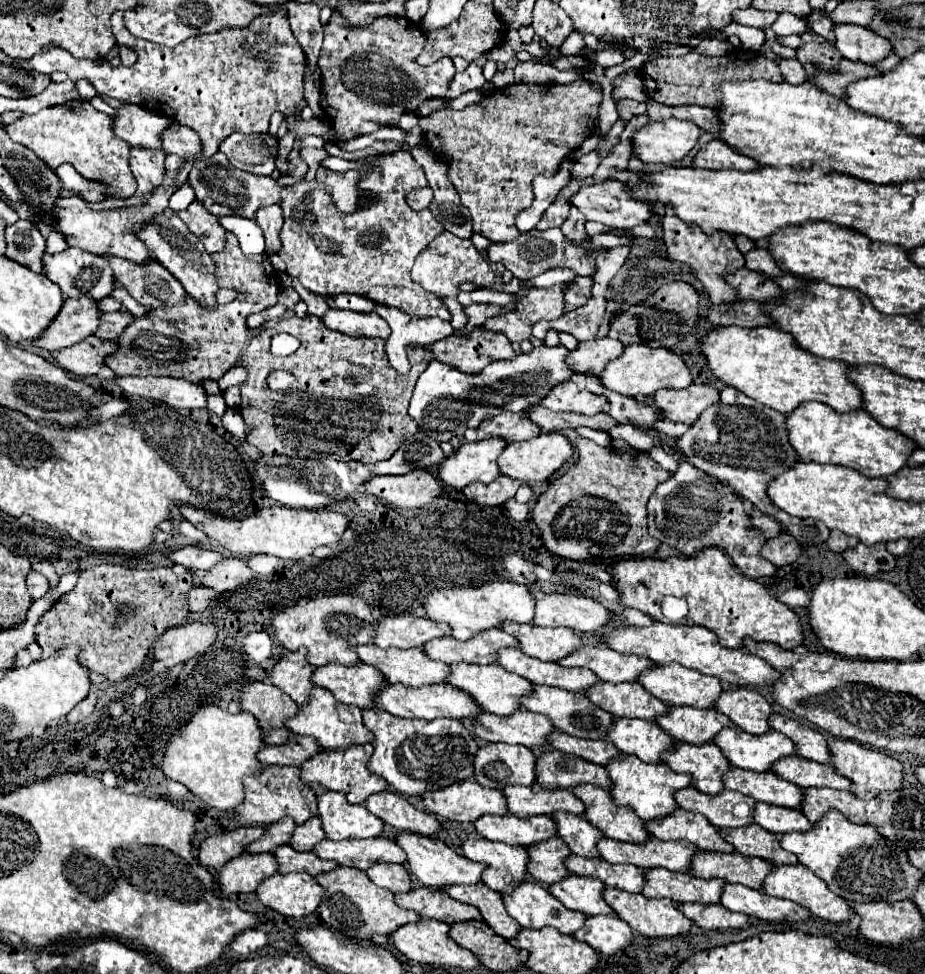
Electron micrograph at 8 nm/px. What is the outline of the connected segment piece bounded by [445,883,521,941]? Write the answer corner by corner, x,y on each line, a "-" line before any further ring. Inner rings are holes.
479,883
479,885
471,885
471,887
447,887
445,891
447,895
451,895
457,901
475,905
481,915
483,921
503,939
515,939
521,931
521,925
505,911
501,893
491,891
487,885

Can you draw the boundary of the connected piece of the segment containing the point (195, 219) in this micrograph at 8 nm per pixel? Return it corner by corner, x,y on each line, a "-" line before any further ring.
195,201
193,205
197,205
197,211
179,211
177,217
181,217
183,223
187,223
187,227
201,239
201,243
205,245
207,253
219,253
225,249
225,227
219,223
219,219
215,215
211,215
203,203

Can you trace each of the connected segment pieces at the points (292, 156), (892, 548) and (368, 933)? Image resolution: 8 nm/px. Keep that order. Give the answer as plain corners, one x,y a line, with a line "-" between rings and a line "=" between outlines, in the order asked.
293,149
293,151
289,153
289,157
287,157
287,165
289,165
289,170
286,174
282,175
301,177
308,171
307,163
299,157
299,149
=
899,539
899,541
891,541
887,543
887,551
895,557
903,557
909,549
909,539
=
337,867
329,873
317,875
317,883
323,885
325,895
319,905
319,915
323,923
335,931
341,931
343,935
361,941
361,943
373,943
373,935
389,937
399,927
407,923
419,923
421,917
415,911
407,911
395,903
395,895
387,889
377,887
367,873
353,869
353,867

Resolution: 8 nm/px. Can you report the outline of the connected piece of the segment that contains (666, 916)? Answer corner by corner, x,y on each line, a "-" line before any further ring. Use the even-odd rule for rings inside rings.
609,887
603,897
625,923
645,937
675,937
689,933
695,925
671,899
649,899

